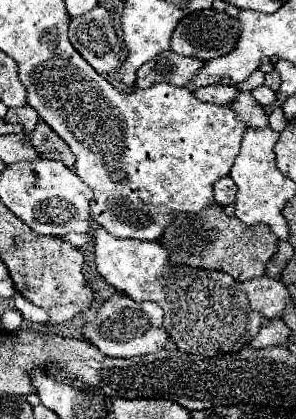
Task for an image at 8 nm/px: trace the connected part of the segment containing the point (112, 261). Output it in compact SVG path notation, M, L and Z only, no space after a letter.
M95 229L95 263L101 277L111 283L117 291L127 293L133 301L155 301L165 311L165 331L183 353L201 353L213 357L217 353L233 353L243 349L261 329L263 315L249 307L245 293L237 287L239 283L227 273L205 271L193 267L175 267L167 261L167 249L159 241L133 241L115 239L105 229Z

